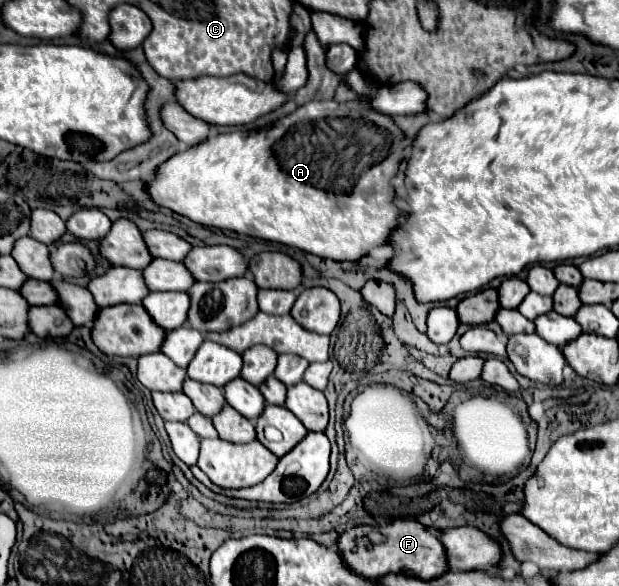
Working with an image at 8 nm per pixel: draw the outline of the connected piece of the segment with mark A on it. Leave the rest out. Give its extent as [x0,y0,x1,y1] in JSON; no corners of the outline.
[145,99,409,261]

